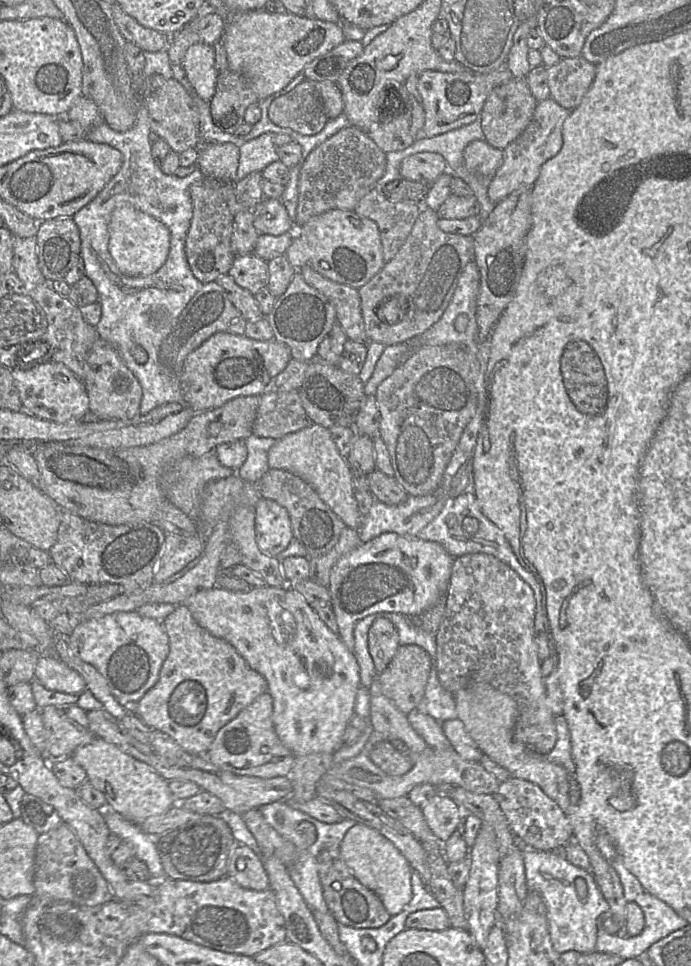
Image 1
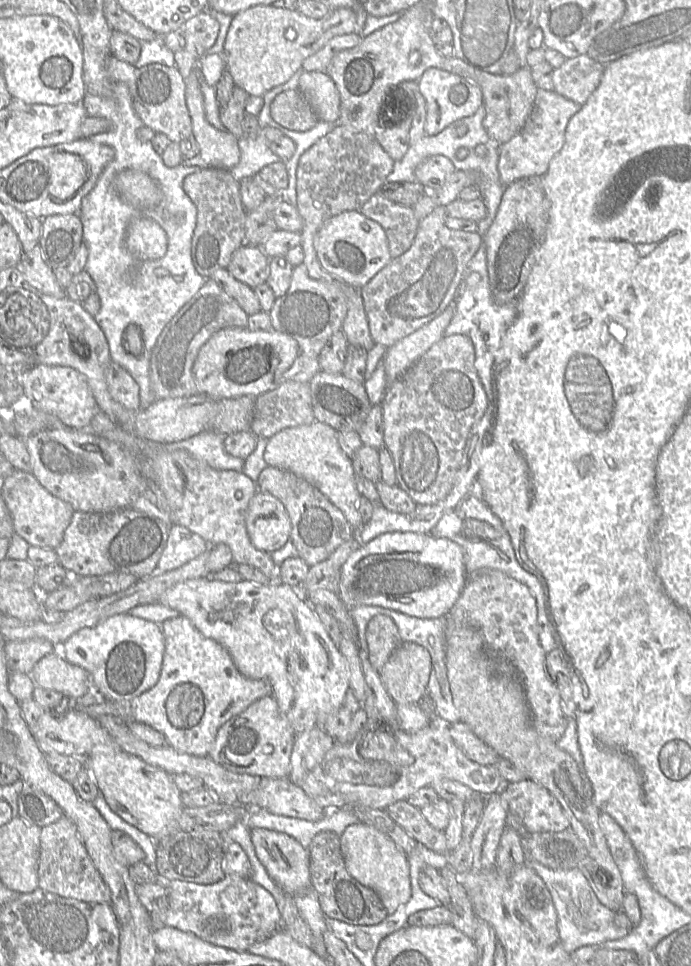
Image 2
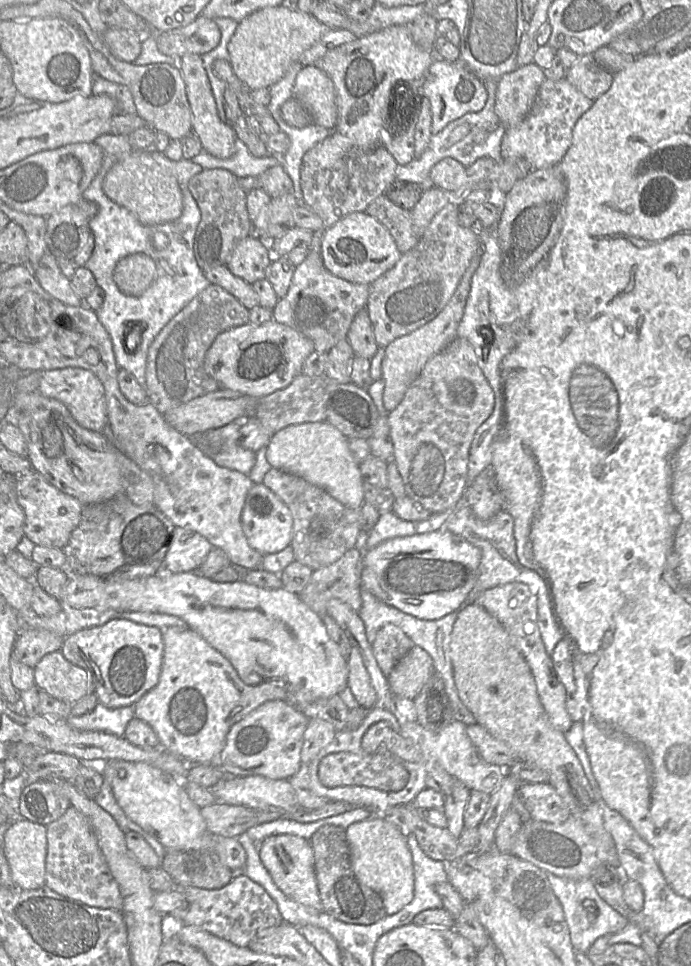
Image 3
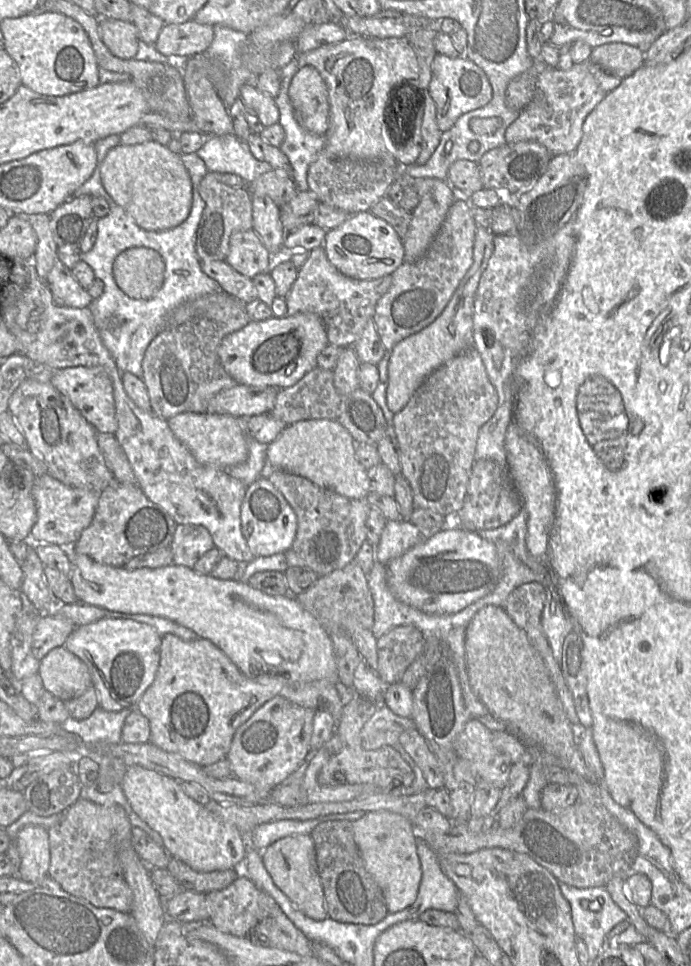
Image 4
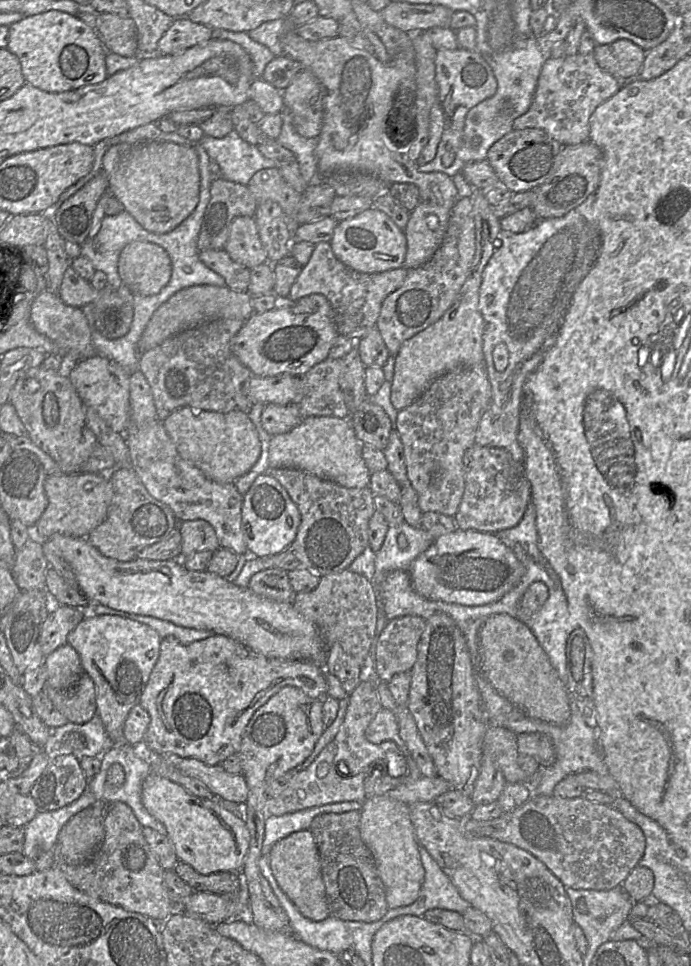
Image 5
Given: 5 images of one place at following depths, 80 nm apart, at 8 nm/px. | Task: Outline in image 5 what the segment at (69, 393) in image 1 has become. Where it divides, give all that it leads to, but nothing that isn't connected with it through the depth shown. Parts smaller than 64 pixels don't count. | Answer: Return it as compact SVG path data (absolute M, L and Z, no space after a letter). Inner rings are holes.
M96 355L80 360L69 372L73 386L86 407L93 408L113 431L124 434L131 422L130 374L115 361Z

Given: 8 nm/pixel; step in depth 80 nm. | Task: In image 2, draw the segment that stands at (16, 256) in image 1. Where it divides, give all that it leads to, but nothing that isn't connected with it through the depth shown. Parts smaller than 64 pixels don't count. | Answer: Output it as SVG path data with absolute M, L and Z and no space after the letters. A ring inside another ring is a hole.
M39 244L29 251L23 251L17 267L28 283L41 293L55 298L67 297L66 290L58 284L54 271L44 261Z

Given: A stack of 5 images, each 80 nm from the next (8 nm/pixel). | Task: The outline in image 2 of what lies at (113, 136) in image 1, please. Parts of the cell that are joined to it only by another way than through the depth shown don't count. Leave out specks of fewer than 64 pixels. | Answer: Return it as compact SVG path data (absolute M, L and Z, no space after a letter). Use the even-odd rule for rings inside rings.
M113 83L110 97L85 94L82 103L88 117L104 118L113 123L111 130L91 135L89 140L110 146L115 151L113 160L104 168L94 188L82 199L78 213L83 225L83 242L88 248L84 270L97 287L101 308L95 320L106 336L111 360L129 372L137 382L140 409L144 410L157 400L150 379L150 356L157 339L165 326L206 282L195 269L191 258L197 209L183 189L184 179L201 168L183 163L169 168L162 156L154 151L152 142L138 139L137 131L143 123L133 109L126 84ZM126 169L142 171L159 184L162 200L152 209L136 209L113 190L112 180ZM141 215L157 222L166 232L168 247L161 259L140 259L126 248L127 227Z

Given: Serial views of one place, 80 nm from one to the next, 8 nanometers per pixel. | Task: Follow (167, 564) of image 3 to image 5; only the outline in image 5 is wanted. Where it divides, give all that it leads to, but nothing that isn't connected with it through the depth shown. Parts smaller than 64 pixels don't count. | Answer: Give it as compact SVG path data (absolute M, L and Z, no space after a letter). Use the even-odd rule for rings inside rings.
M205 520L179 522L177 530L181 534L181 559L186 559L196 552L215 552L221 548L214 528Z

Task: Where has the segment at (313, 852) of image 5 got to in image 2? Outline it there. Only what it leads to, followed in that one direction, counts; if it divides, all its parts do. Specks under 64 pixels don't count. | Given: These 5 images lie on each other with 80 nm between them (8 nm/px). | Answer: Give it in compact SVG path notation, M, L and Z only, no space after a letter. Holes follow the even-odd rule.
M265 828L251 829L251 837L256 855L266 869L271 879L277 883L288 895L297 896L311 888L311 870L309 849L304 848L298 840L281 832Z

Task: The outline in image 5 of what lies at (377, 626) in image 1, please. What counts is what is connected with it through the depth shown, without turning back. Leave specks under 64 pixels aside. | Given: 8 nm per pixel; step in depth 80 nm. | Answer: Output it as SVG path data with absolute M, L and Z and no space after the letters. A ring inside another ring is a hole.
M411 615L387 623L376 643L376 672L380 681L389 683L396 674L412 670L425 627L424 618Z

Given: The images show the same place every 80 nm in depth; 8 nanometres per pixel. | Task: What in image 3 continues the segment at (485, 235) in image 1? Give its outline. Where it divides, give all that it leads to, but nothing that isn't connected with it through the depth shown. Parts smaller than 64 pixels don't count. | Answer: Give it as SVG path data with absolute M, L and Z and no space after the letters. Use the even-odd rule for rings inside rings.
M559 164L533 170L505 194L493 233L501 251L500 276L507 286L521 284L546 259L563 226L566 195L567 184Z

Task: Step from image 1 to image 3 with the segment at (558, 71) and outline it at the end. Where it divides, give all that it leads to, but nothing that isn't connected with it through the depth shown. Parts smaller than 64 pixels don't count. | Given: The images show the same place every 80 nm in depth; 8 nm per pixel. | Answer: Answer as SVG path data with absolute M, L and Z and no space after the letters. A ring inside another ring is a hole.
M592 54L581 55L566 69L566 80L586 97L595 100L611 86L613 74L599 66Z

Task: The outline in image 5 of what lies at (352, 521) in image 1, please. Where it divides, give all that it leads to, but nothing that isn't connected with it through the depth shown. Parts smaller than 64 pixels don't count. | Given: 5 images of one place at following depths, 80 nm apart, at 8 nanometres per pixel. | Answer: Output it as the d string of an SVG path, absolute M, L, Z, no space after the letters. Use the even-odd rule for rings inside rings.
M310 416L284 434L272 436L269 466L296 468L332 481L345 488L362 489L370 485L370 471L362 458L363 444L357 439L349 419L332 416Z

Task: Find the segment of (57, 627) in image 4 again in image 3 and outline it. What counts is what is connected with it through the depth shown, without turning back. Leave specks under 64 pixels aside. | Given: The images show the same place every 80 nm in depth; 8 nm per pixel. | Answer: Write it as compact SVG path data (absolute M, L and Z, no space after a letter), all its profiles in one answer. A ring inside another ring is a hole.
M25 629L16 637L12 655L32 668L48 653L61 649L64 637L45 629Z

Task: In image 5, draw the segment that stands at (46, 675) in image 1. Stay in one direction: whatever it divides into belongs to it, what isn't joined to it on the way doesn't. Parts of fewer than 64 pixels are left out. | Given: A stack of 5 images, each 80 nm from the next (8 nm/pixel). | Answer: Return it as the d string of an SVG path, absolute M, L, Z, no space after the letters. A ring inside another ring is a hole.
M68 643L45 656L47 685L58 690L69 688L84 674L77 651Z

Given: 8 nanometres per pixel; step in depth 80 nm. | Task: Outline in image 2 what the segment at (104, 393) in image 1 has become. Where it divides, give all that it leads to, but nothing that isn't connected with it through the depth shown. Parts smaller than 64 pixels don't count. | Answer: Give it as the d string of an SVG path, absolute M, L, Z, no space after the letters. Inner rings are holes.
M111 361L106 368L105 377L108 391L116 402L128 410L140 410L140 389L129 372Z

